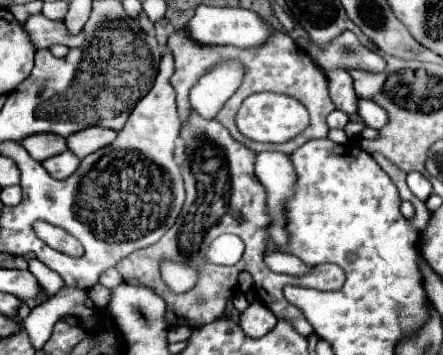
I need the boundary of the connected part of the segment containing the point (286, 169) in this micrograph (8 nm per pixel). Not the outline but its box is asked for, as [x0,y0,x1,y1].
[254,152,296,244]

